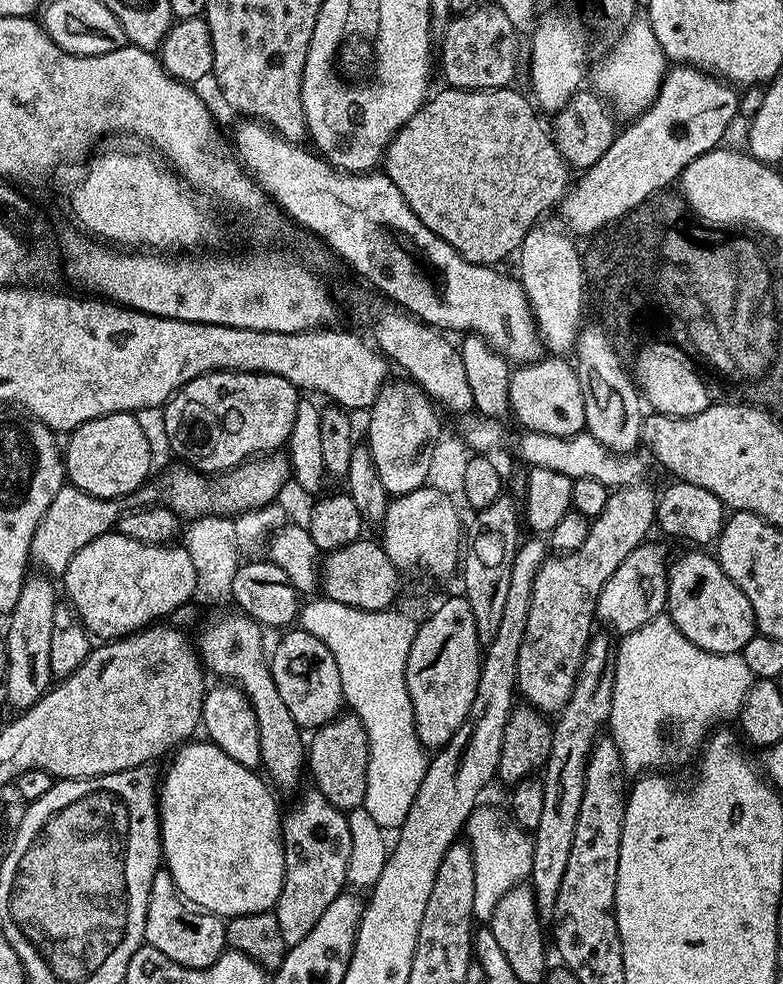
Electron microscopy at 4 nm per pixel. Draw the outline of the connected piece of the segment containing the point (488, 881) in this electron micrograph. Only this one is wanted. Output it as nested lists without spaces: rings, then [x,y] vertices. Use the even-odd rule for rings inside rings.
[[[477,806],[469,816],[466,825],[466,842],[472,848],[474,858],[474,910],[473,917],[480,922],[491,921],[493,911],[498,902],[510,889],[519,887],[524,881],[531,877],[533,868],[533,844],[531,835],[523,828],[517,826],[514,820],[504,811],[494,808]]]

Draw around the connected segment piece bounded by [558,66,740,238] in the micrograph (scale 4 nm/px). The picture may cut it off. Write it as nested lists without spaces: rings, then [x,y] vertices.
[[[672,66],[665,71],[664,81],[656,95],[656,101],[645,112],[640,113],[631,121],[628,129],[621,131],[616,141],[594,162],[594,166],[583,169],[580,181],[573,183],[568,189],[568,195],[558,205],[559,219],[566,225],[569,233],[577,237],[591,237],[593,234],[622,219],[630,210],[634,210],[643,200],[648,200],[667,189],[667,180],[675,176],[687,162],[694,162],[702,154],[721,143],[720,140],[728,132],[732,119],[737,119],[740,97],[733,85],[715,77],[699,68],[687,66]]]

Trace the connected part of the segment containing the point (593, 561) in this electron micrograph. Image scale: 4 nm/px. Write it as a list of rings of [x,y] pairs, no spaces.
[[[648,482],[628,484],[625,488],[617,488],[606,502],[606,510],[589,523],[586,542],[578,546],[578,550],[563,554],[549,555],[538,570],[538,578],[534,578],[534,594],[530,594],[530,618],[526,618],[526,634],[522,638],[522,646],[518,650],[518,674],[516,686],[521,697],[524,696],[529,705],[536,711],[545,714],[558,714],[571,698],[578,678],[578,670],[584,661],[584,652],[588,642],[594,635],[594,617],[596,603],[602,594],[602,586],[610,582],[610,574],[626,562],[626,557],[638,545],[649,539],[648,531],[656,528],[657,489],[652,489]]]

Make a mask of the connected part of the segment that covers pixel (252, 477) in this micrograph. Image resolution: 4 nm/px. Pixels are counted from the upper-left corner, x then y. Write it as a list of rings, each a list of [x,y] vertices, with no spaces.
[[[265,454],[245,460],[229,472],[205,474],[195,470],[174,472],[164,484],[163,503],[181,518],[239,514],[271,504],[281,495],[284,484],[290,480],[287,455]]]

